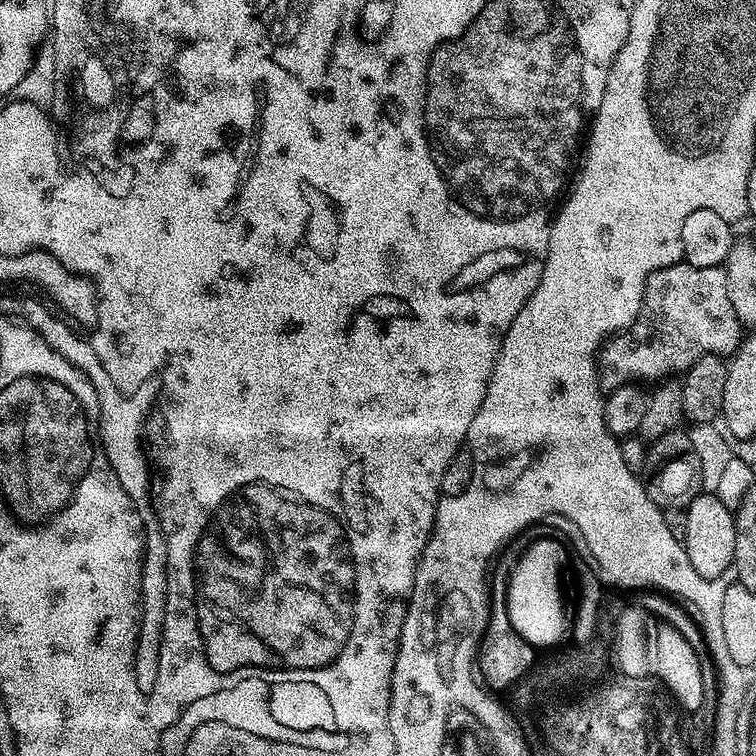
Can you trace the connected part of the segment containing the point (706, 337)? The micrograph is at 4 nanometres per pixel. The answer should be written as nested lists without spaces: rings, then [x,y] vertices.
[[[671,264],[648,275],[644,301],[630,327],[604,341],[598,353],[601,389],[656,380],[664,382],[675,372],[684,374],[704,355],[731,357],[742,339],[742,323],[727,294],[727,274],[723,267]]]

